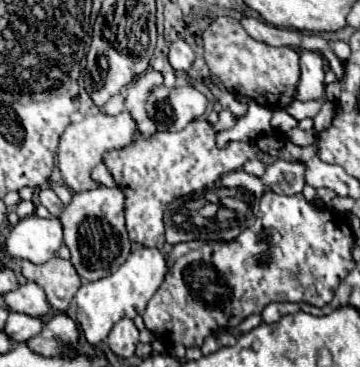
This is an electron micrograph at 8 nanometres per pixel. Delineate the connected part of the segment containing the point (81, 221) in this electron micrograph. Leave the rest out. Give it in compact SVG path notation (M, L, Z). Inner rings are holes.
M98 186L94 190L72 192L72 200L64 206L60 222L64 224L64 244L70 250L70 262L82 280L110 276L126 262L130 254L130 238L124 226L124 194L120 188Z

